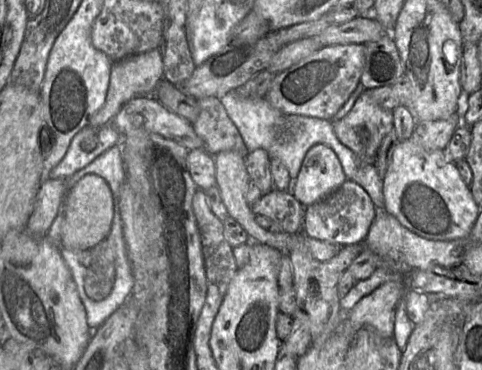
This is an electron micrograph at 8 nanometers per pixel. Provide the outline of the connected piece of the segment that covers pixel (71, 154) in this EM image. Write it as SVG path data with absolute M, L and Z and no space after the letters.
M89 125L82 128L72 139L63 159L50 172L49 178L66 179L89 165L98 156L100 156L100 150L86 152L81 147L81 143L85 138L89 138L90 136L97 136L97 132L97 128L91 127Z

